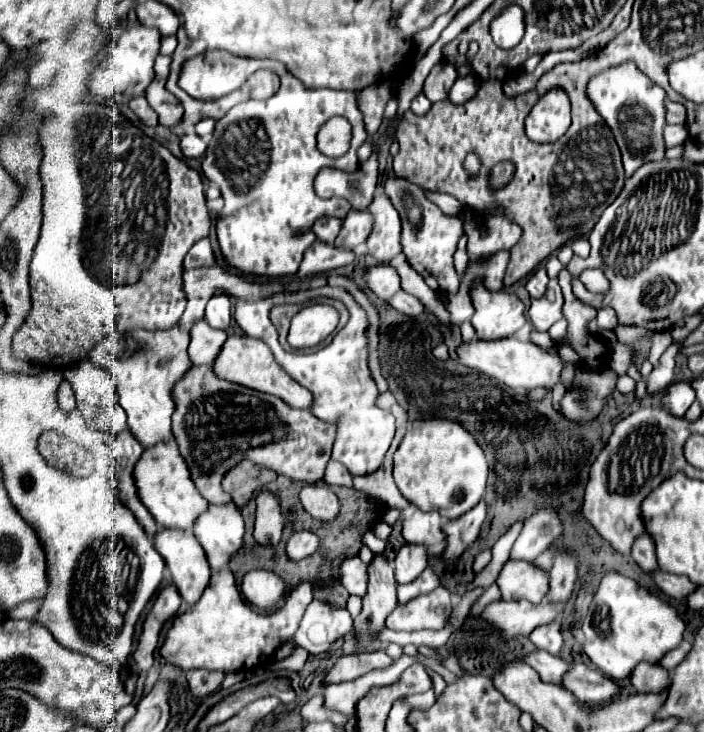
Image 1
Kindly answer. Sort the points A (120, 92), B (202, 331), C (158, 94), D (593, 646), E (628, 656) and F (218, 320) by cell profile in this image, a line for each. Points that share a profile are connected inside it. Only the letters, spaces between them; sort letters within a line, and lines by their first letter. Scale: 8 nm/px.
A
B
C
D E
F

